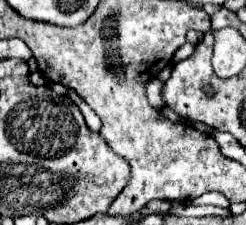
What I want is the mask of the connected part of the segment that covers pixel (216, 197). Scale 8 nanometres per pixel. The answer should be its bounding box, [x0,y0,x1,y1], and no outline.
[192,193,230,207]

